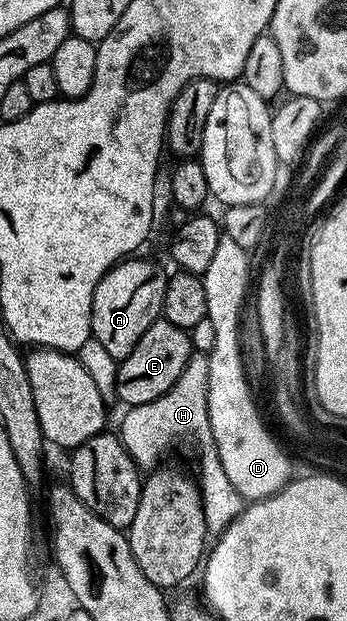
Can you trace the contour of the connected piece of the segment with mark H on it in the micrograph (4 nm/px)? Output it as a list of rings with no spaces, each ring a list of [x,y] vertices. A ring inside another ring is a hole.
[[[196,352],[190,354],[179,380],[175,380],[175,384],[168,392],[147,404],[130,406],[124,411],[119,437],[127,448],[131,460],[135,460],[138,468],[145,472],[152,471],[160,463],[157,461],[172,446],[181,446],[184,442],[206,442],[206,446],[201,450],[199,485],[205,513],[205,529],[210,535],[216,536],[225,531],[244,512],[247,502],[235,488],[235,484],[227,480],[227,472],[223,472],[217,447],[209,444],[213,441],[213,433],[209,427],[207,408],[208,375],[209,355]]]

